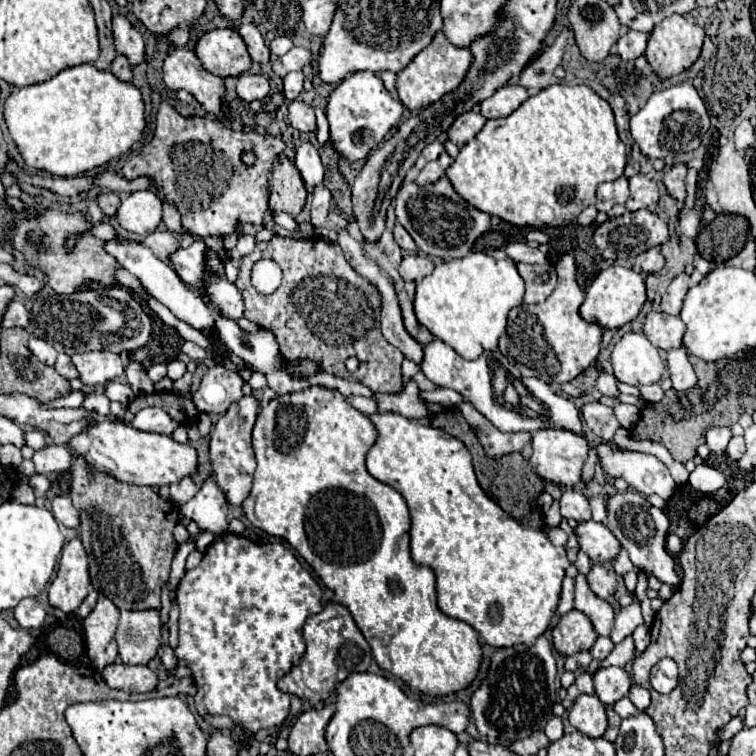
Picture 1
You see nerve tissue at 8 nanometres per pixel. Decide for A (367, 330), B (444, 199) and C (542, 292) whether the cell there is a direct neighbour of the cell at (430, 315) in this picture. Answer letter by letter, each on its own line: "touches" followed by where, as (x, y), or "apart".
A: apart
B: touches (455, 258)
C: touches (523, 281)

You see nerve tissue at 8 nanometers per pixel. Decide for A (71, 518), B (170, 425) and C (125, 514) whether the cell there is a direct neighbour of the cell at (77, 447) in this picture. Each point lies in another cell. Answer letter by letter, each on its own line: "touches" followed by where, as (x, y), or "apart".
A: apart
B: touches (148, 431)
C: touches (120, 480)

